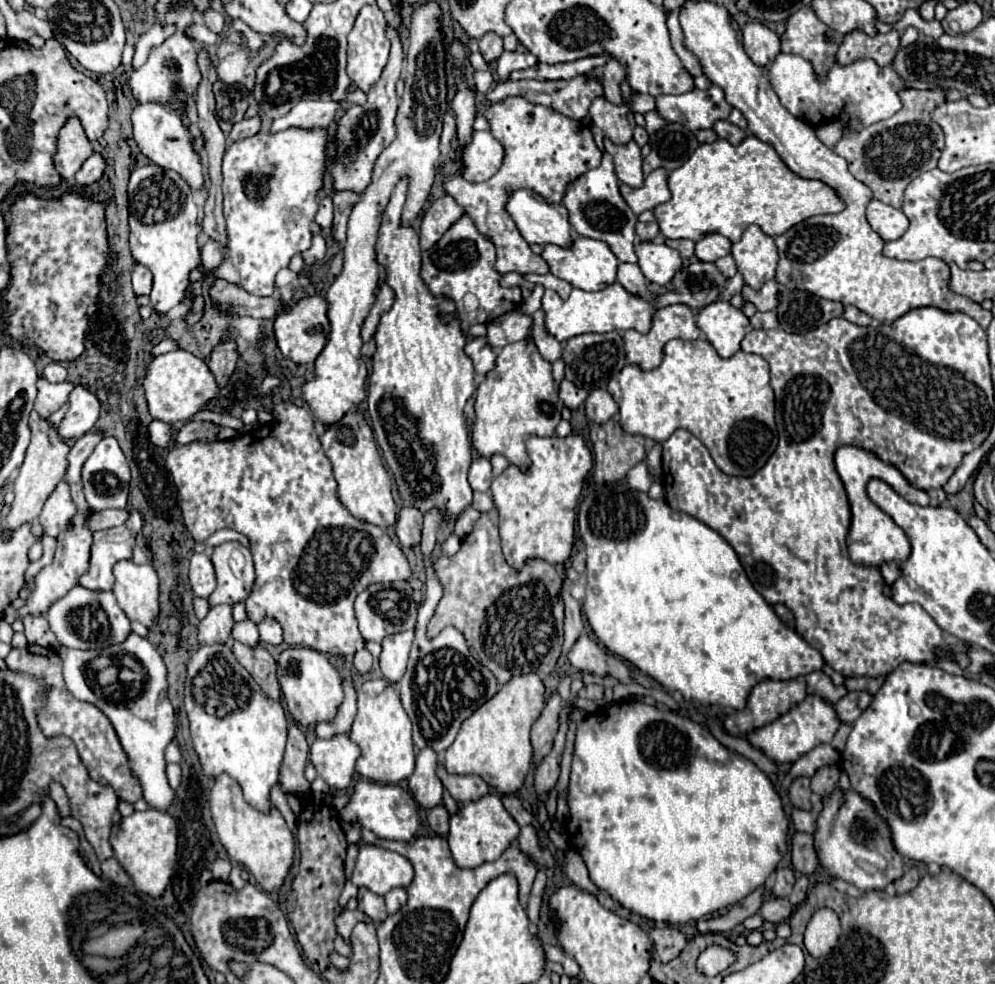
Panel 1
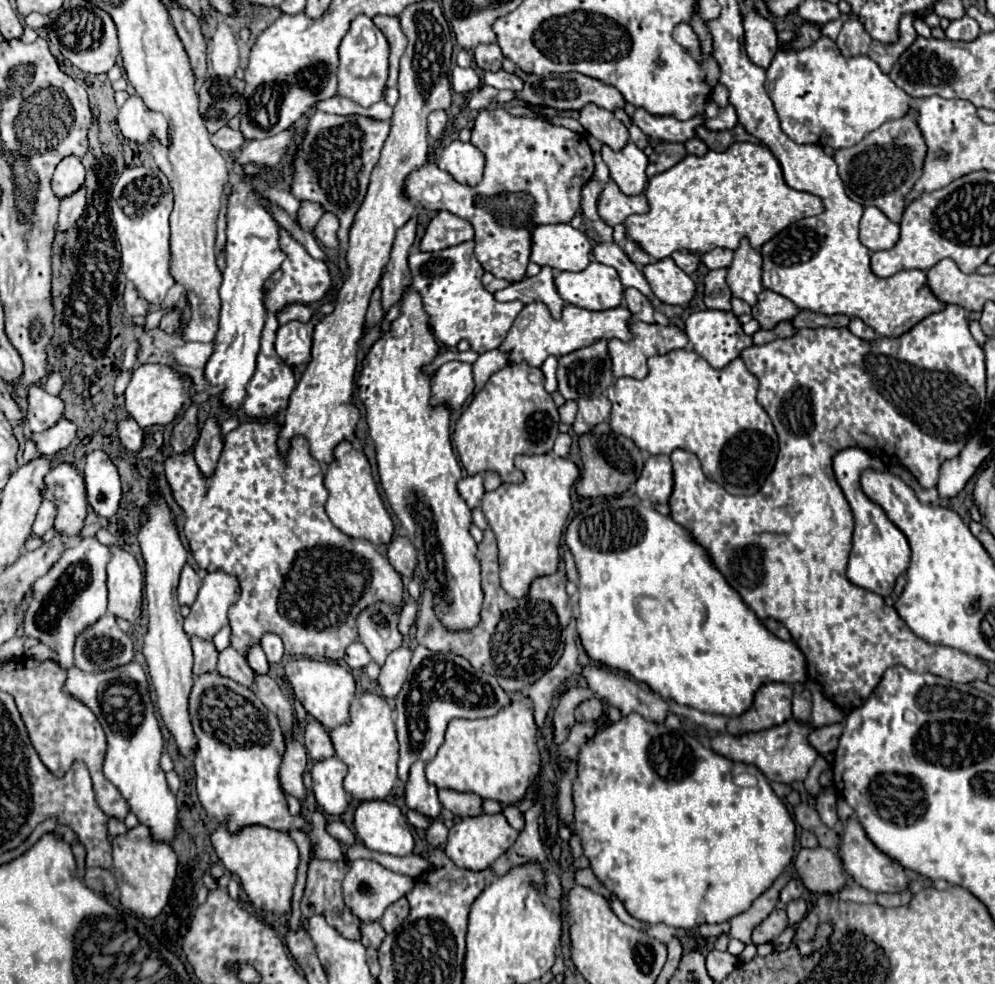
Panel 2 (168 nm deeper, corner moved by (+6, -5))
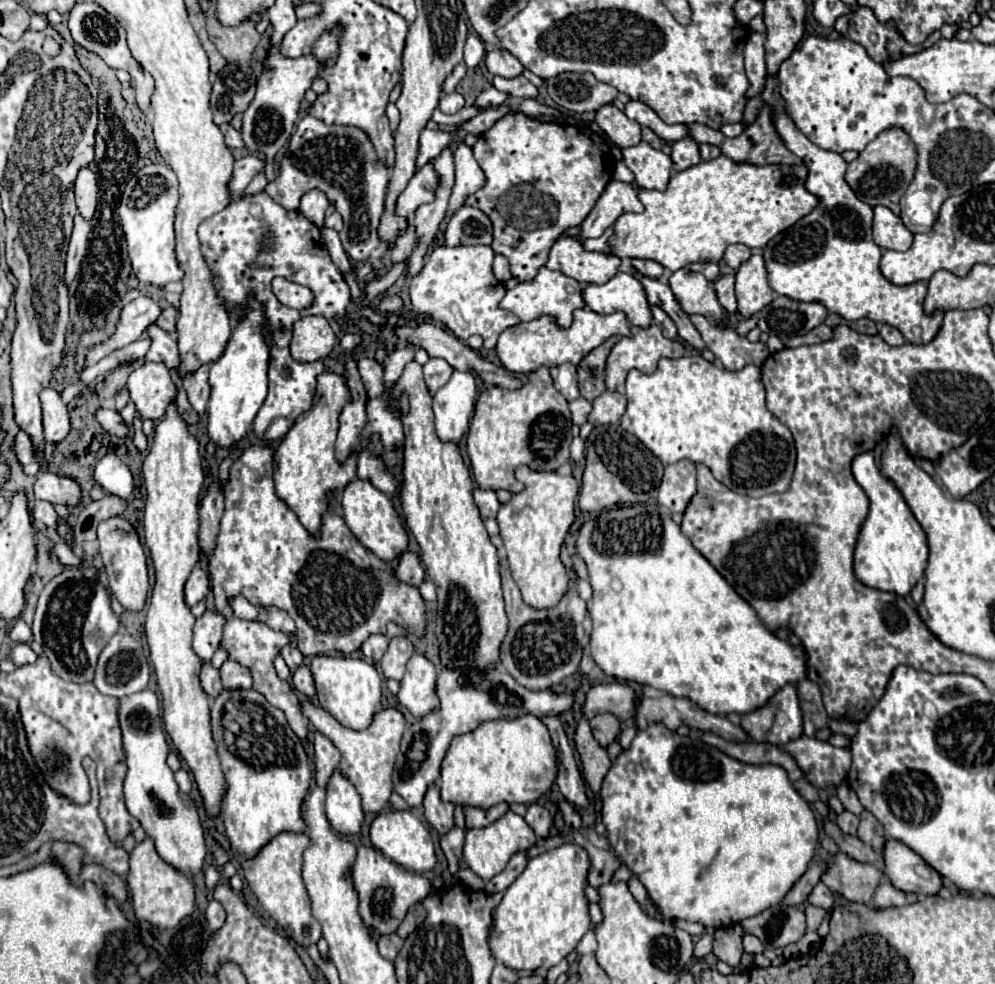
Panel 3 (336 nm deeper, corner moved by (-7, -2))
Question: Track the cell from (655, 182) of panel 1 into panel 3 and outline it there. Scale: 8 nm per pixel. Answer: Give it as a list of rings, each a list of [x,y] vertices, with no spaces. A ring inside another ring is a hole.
[[[610,181],[594,209],[582,223],[582,239],[600,237],[608,227],[616,223],[622,213],[642,213],[644,205],[638,199],[638,189],[634,183]]]

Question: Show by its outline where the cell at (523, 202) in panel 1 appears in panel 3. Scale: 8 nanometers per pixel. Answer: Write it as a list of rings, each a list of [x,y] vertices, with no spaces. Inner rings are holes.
[[[562,235],[552,245],[546,267],[574,277],[578,283],[602,283],[614,277],[620,257],[608,251],[586,251],[584,243],[576,237]]]

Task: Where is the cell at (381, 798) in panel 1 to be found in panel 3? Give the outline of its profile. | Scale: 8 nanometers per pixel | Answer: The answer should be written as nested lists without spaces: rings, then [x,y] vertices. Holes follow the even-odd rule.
[[[386,809],[378,813],[370,825],[370,841],[378,851],[382,851],[384,857],[392,859],[396,865],[402,865],[408,871],[424,873],[436,865],[434,843],[432,843],[430,831],[422,825],[422,821],[412,811]]]

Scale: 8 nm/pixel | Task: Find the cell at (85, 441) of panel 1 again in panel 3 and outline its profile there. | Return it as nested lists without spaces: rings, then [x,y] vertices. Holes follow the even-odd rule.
[[[44,471],[34,483],[34,497],[66,507],[78,507],[82,503],[82,489],[72,477]]]

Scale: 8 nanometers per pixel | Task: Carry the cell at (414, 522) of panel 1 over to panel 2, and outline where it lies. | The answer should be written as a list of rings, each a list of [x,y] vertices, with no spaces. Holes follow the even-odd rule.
[[[401,536],[393,538],[387,550],[387,558],[395,568],[395,572],[399,572],[401,576],[413,576],[417,564],[417,550],[409,542],[409,538],[401,538]]]

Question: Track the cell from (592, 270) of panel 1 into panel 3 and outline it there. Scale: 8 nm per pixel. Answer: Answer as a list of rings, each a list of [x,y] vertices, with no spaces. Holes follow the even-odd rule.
[[[618,271],[610,281],[602,285],[586,283],[582,289],[582,297],[586,305],[596,313],[608,315],[624,311],[632,325],[646,327],[652,323],[652,313],[646,293],[640,281],[634,279],[630,273]]]

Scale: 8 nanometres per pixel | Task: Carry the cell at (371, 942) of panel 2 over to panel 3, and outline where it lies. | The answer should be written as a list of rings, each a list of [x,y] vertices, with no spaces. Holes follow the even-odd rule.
[[[388,933],[388,935],[382,935],[378,939],[378,949],[380,949],[380,955],[388,961],[394,961],[394,957],[398,955],[398,951],[402,949],[404,941],[396,935],[396,933]]]

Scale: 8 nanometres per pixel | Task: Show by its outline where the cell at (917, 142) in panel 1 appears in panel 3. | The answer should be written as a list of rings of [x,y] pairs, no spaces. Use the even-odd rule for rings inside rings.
[[[890,127],[882,131],[874,141],[870,141],[862,151],[862,155],[858,155],[852,163],[848,163],[846,181],[860,201],[872,207],[884,205],[892,209],[892,213],[900,215],[898,203],[914,179],[916,167],[918,167],[918,153],[910,135],[900,127]]]

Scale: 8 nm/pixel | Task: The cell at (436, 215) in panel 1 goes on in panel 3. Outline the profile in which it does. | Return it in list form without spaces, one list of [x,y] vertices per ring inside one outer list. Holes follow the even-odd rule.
[[[460,207],[448,221],[444,233],[444,245],[490,245],[492,243],[492,223],[490,219],[474,207]]]

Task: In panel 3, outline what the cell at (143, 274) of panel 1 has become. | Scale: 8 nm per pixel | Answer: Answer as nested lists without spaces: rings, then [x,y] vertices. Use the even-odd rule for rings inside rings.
[[[138,297],[134,301],[130,301],[120,315],[120,325],[116,335],[104,343],[104,345],[96,345],[90,347],[90,353],[86,355],[86,365],[94,365],[96,361],[100,361],[102,357],[106,357],[108,353],[112,353],[114,349],[126,347],[128,343],[136,341],[140,337],[140,333],[158,319],[158,315],[162,313],[160,305],[150,299],[150,297]]]

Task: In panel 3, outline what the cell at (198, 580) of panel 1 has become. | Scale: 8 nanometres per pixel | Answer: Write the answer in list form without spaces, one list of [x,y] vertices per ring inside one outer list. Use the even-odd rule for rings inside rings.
[[[196,565],[192,575],[188,577],[186,581],[186,587],[184,587],[184,597],[186,597],[186,605],[192,607],[196,605],[198,601],[202,601],[210,591],[210,579],[208,579],[208,573]]]

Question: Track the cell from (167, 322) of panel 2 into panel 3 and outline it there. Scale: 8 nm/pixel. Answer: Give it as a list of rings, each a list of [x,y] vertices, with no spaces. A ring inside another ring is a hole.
[[[166,307],[166,309],[162,311],[162,315],[156,319],[156,325],[162,327],[164,331],[172,333],[172,331],[176,329],[176,317],[178,317],[178,311],[176,311],[174,307]]]

